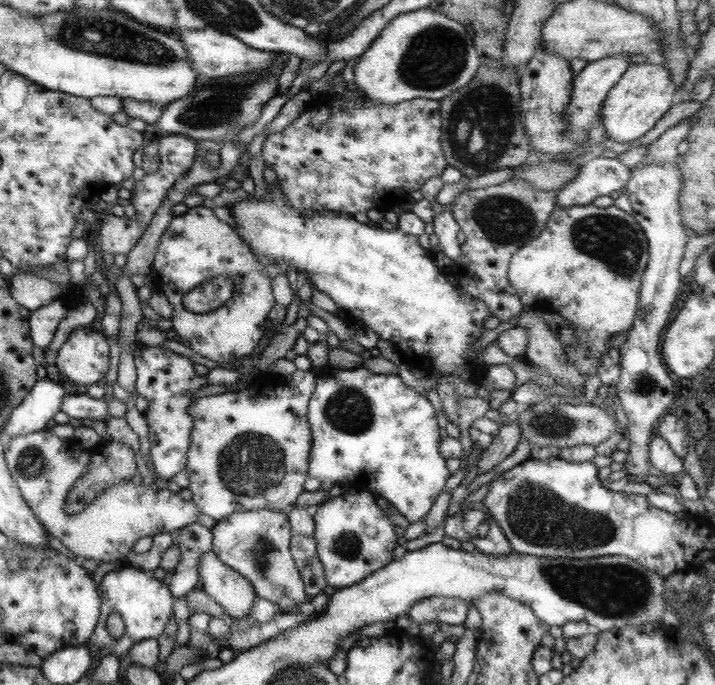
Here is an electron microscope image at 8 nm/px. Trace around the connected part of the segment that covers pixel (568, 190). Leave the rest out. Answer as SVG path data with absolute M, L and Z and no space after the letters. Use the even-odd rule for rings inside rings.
M600 155L579 168L578 176L557 192L557 207L590 205L596 198L614 196L626 186L630 170L618 159Z

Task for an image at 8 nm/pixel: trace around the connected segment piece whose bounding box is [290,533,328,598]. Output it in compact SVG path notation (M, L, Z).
M298 533L292 536L290 553L301 580L305 585L305 592L310 598L320 595L328 586L323 565L319 560L317 542L314 538Z

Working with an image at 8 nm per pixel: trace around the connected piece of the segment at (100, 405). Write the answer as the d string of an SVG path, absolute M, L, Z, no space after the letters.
M66 394L62 401L62 412L66 412L69 418L88 420L100 420L108 422L108 403L103 398L93 398L88 394Z

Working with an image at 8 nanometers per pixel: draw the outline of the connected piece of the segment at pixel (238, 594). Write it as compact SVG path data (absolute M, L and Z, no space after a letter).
M214 552L199 556L197 570L203 592L216 600L230 619L239 620L251 612L257 598L251 583L223 564Z

